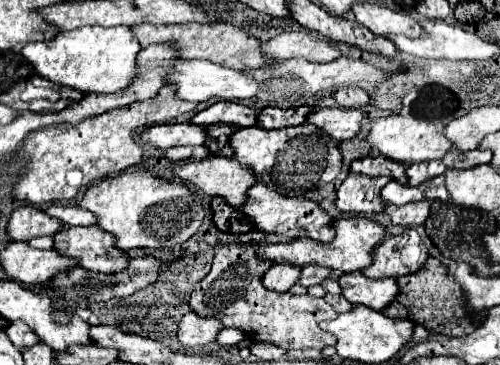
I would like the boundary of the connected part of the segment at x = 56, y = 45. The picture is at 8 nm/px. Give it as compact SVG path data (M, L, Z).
M82 27L78 31L62 31L50 41L34 41L24 45L24 57L34 65L36 73L52 83L74 87L82 93L114 93L126 85L130 85L134 77L134 61L140 51L138 39L130 33L130 27Z

